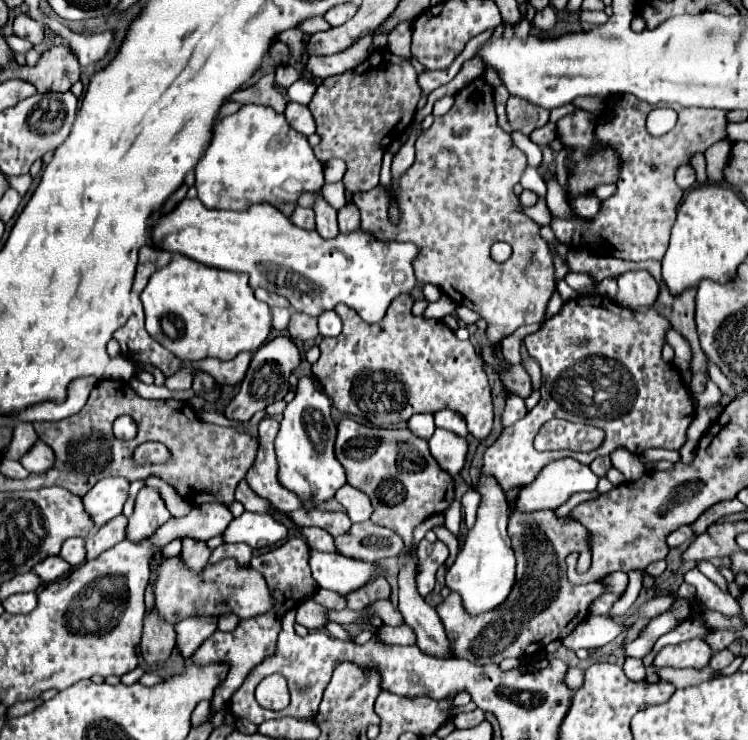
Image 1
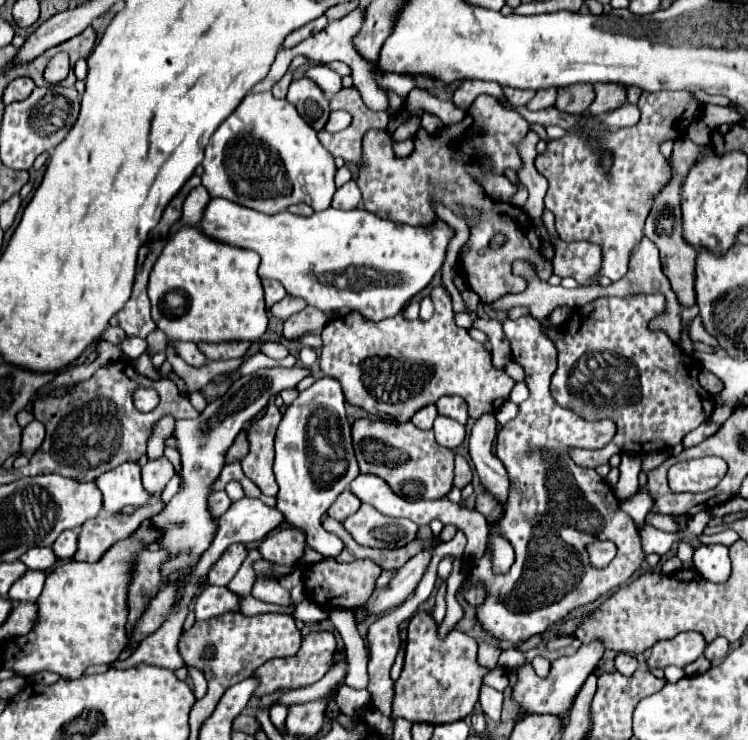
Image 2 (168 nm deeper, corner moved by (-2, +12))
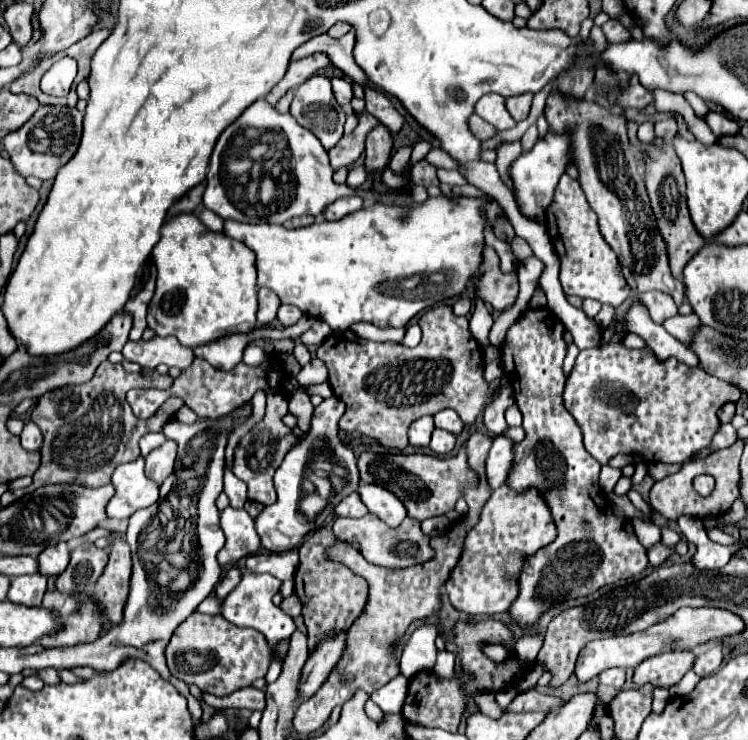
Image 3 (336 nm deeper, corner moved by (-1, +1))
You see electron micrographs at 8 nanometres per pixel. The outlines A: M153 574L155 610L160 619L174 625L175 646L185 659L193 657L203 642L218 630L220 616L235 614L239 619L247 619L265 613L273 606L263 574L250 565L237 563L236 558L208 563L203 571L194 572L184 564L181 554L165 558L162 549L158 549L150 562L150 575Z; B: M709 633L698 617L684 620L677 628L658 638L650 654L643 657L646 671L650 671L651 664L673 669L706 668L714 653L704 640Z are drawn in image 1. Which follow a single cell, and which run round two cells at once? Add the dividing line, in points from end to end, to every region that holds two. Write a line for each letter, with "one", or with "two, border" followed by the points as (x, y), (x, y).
A: two, border (217, 619), (209, 616), (192, 616), (182, 619), (174, 625)
B: two, border (703, 639), (695, 637), (673, 645), (667, 644), (653, 657), (653, 663)

